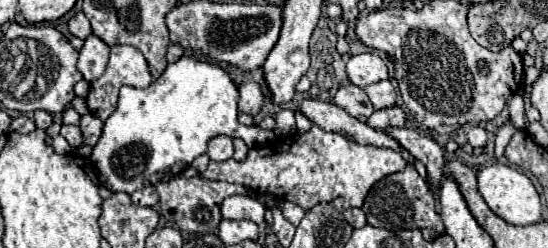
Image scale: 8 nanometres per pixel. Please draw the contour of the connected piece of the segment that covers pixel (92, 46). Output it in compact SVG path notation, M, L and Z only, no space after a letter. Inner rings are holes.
M90 35L90 37L86 37L84 47L80 49L78 71L90 83L104 73L104 69L108 65L108 57L110 57L110 47L96 35Z

